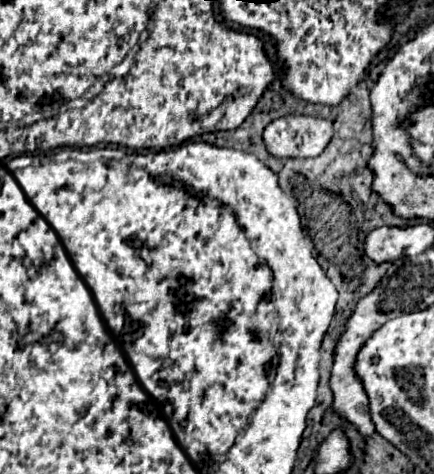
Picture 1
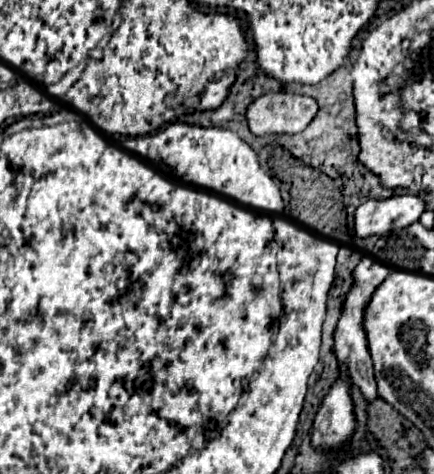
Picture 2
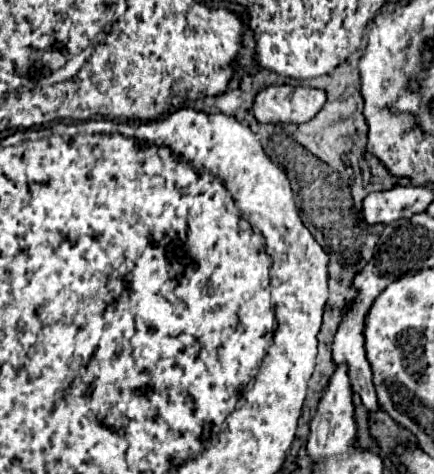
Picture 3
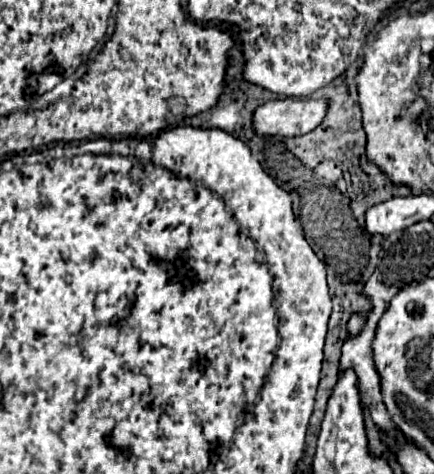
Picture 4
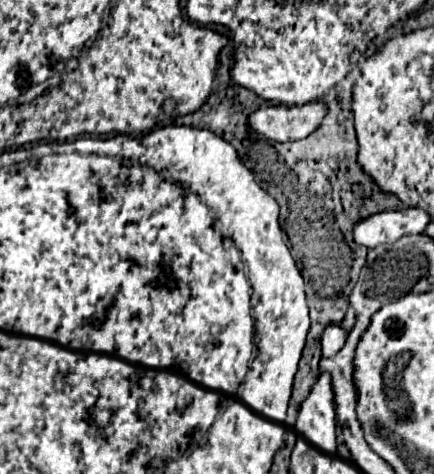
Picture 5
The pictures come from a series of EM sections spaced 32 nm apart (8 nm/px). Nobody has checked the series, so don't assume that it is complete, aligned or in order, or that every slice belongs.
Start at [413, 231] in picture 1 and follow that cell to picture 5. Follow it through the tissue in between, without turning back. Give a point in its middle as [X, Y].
[387, 227]

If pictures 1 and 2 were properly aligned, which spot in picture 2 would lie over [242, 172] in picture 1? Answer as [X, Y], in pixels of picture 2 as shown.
[224, 154]

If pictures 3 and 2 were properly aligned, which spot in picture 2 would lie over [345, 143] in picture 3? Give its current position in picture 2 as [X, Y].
[340, 152]

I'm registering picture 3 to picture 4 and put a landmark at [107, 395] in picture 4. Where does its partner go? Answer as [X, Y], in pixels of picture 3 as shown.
[102, 375]

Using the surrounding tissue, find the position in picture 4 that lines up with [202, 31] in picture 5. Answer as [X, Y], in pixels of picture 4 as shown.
[205, 31]

